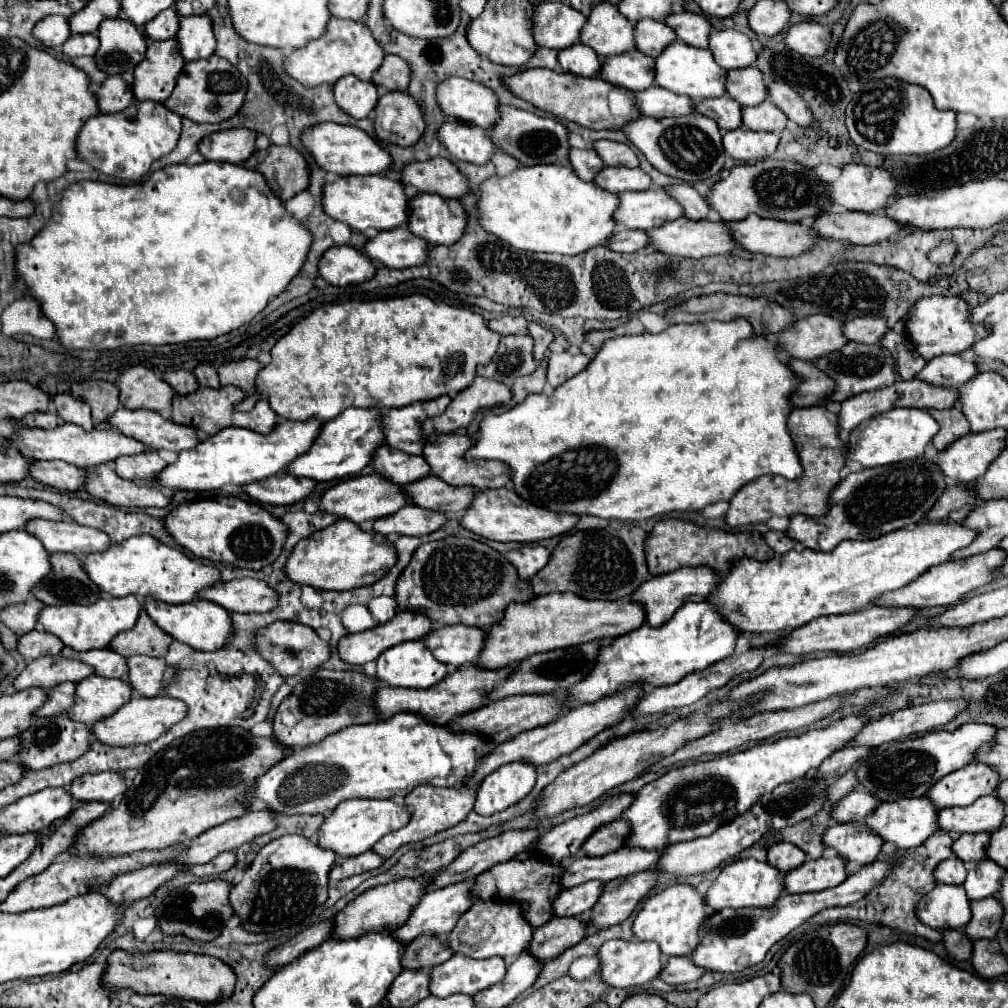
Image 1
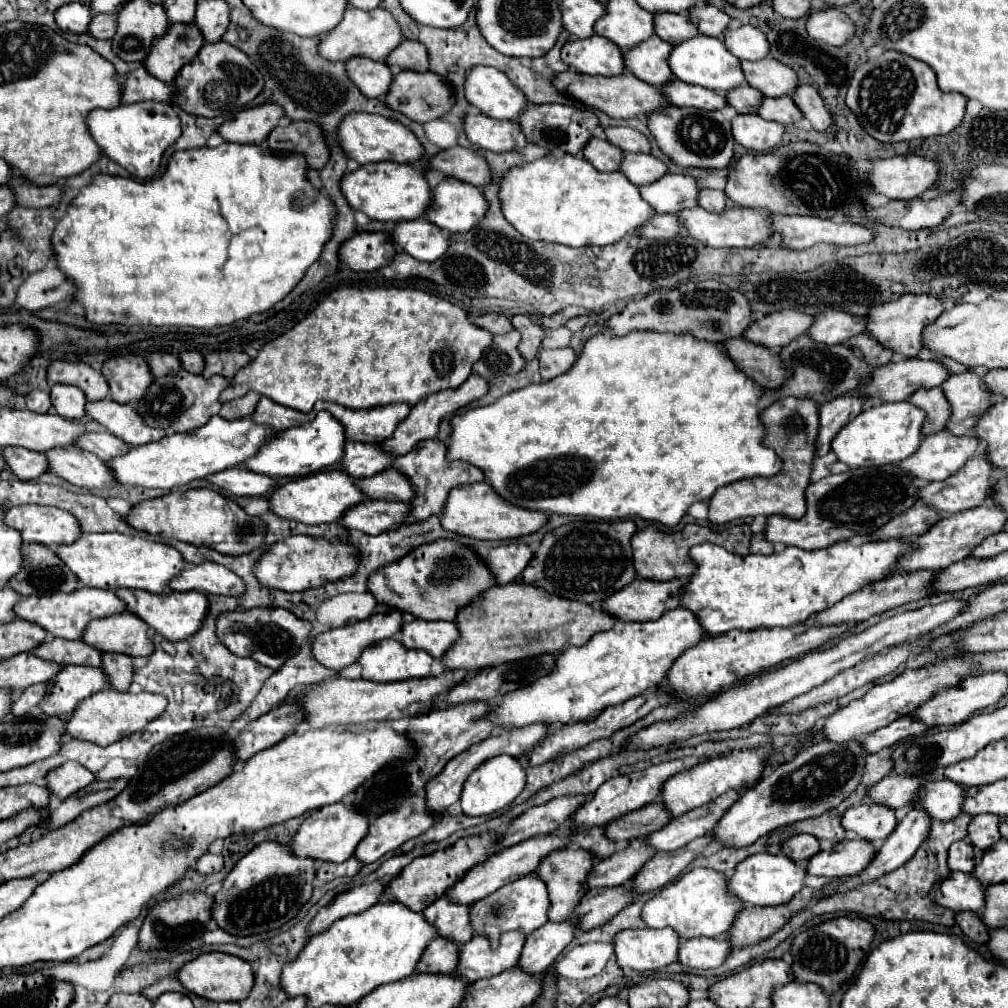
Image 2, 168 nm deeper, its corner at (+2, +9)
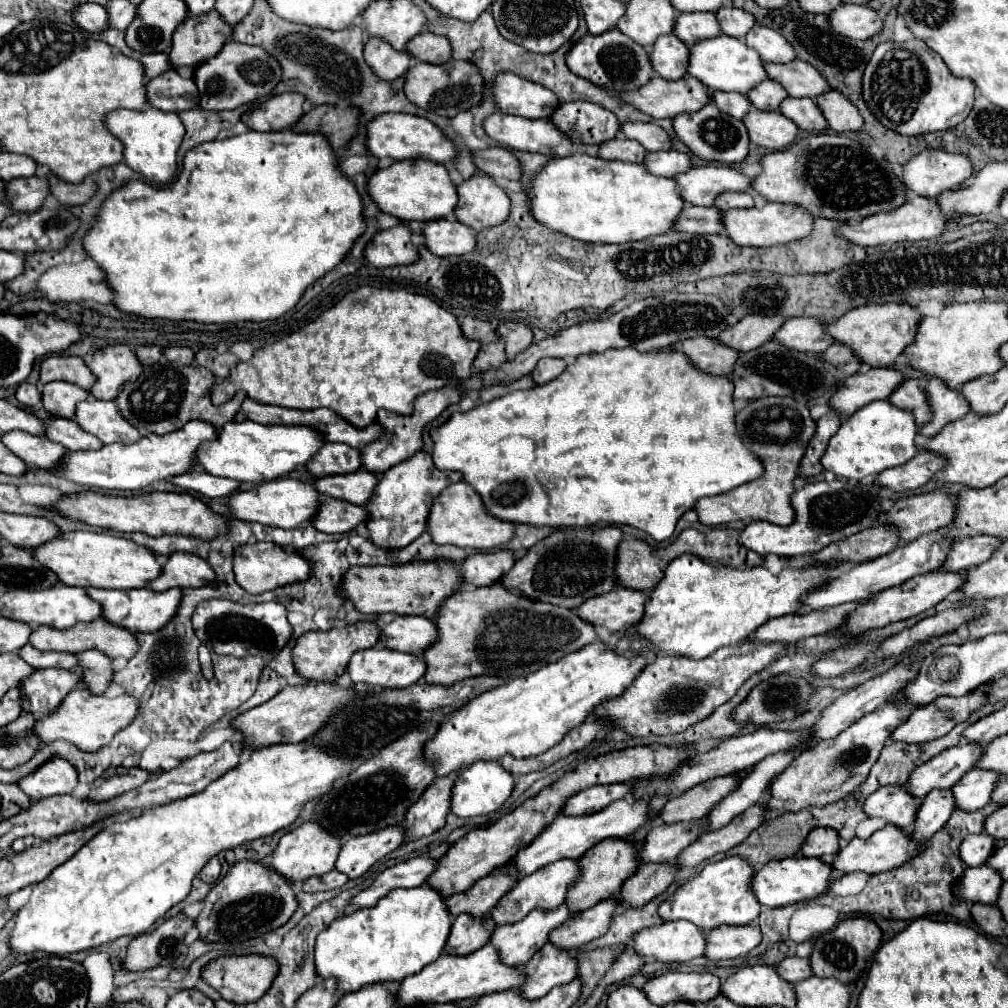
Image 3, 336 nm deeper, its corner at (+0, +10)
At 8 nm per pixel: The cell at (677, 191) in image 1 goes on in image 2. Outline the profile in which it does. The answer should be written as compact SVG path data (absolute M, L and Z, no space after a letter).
M702 189L698 195L698 205L706 211L722 211L726 207L726 195L724 191L712 191L712 189Z

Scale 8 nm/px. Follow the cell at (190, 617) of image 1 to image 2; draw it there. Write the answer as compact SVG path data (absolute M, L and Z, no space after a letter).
M116 589L116 595L128 605L126 611L136 613L156 633L164 635L170 641L184 641L194 637L194 633L198 633L208 613L208 597L202 595L200 591L184 591L184 593L170 591L166 595L154 595L154 593L142 593L142 589Z

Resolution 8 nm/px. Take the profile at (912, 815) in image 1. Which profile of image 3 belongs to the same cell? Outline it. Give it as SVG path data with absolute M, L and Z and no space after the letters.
M972 768L970 772L964 774L964 778L958 784L952 786L956 806L966 812L984 808L986 804L990 804L990 794L992 788L996 788L996 780L1000 780L996 772L986 772L984 768Z

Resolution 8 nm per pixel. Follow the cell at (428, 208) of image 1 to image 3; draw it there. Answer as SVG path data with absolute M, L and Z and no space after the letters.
M476 174L468 180L464 180L462 184L458 184L458 194L460 194L460 202L456 206L456 218L474 228L476 232L484 230L484 228L492 228L492 226L500 226L510 212L510 198L508 194L490 178L484 174Z

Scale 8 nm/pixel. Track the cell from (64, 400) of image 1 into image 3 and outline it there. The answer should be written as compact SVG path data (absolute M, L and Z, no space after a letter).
M48 382L42 386L44 410L60 418L72 418L76 412L76 404L86 400L88 396L90 394L86 390L68 382Z

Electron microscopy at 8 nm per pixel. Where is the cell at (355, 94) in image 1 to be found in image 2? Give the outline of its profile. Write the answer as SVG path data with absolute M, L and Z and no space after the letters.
M354 57L346 63L346 75L354 85L358 85L360 93L370 99L384 97L390 83L392 83L392 71L386 63L372 61L366 57Z

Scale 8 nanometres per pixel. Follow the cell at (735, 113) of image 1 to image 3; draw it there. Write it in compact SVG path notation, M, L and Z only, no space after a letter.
M764 80L762 84L758 84L748 92L748 98L758 110L778 110L780 102L786 100L788 94L784 92L784 86L780 82Z

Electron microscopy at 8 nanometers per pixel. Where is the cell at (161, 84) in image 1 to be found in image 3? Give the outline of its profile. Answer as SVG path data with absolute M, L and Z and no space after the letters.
M212 10L204 16L188 16L176 30L170 62L174 68L198 66L216 56L224 42L232 38L234 28Z

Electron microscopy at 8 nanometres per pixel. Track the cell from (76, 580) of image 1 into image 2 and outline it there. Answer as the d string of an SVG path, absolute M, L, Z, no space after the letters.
M26 543L22 547L24 553L24 565L20 569L20 573L16 573L10 579L10 585L14 591L18 591L20 595L50 595L50 593L72 593L78 589L78 577L74 577L74 573L70 573L70 569L66 569L66 565L62 565L62 561L58 561L58 555L48 549L42 547L38 543Z

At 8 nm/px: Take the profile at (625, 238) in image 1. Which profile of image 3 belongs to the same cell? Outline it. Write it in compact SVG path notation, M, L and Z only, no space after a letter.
M686 206L678 216L674 230L690 234L722 234L724 224L720 222L720 214L722 210L718 210L716 206Z

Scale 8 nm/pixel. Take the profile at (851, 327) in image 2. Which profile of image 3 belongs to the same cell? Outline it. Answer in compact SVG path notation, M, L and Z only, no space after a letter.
M790 318L786 320L776 336L772 336L772 340L776 340L778 344L784 344L786 348L792 348L796 352L814 352L820 354L824 352L828 346L834 344L834 340L824 332L826 324L820 324L820 318Z

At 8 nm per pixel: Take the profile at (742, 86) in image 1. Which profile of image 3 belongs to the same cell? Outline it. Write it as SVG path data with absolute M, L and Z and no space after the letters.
M794 60L790 64L766 64L764 68L768 76L780 82L786 88L786 92L794 98L802 96L816 98L832 90L828 80L824 80L824 76L820 76L816 68L812 68L808 62L802 60Z

